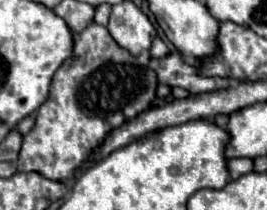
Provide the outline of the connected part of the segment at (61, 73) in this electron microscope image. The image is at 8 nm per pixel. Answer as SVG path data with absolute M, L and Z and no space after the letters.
M95 22L87 26L77 36L73 54L75 58L57 70L49 100L35 112L35 126L19 150L17 172L37 172L49 180L71 184L93 148L99 148L111 130L145 112L155 100L157 74L149 66L139 68L137 58L121 48L105 26Z

